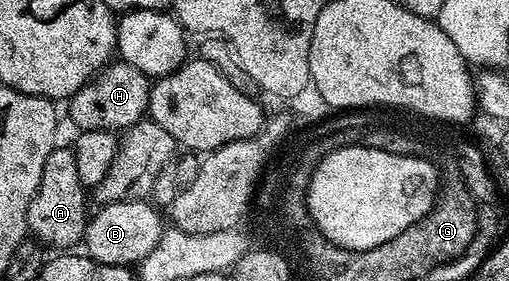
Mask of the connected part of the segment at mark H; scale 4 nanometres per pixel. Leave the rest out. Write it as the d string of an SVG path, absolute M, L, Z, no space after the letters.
M124 62L106 64L89 83L82 86L67 101L74 129L82 132L107 130L117 134L133 124L138 124L140 120L146 119L149 111L150 87L150 77L145 76L143 70L135 70L135 66Z

